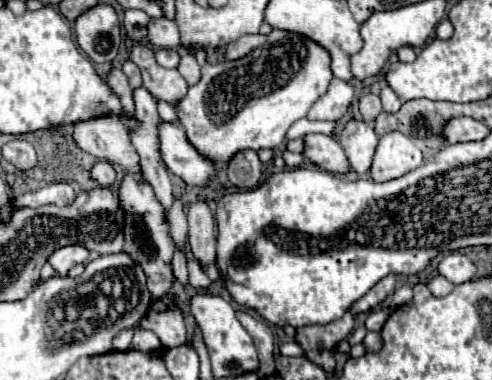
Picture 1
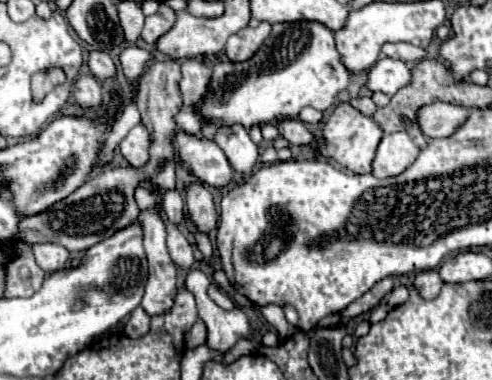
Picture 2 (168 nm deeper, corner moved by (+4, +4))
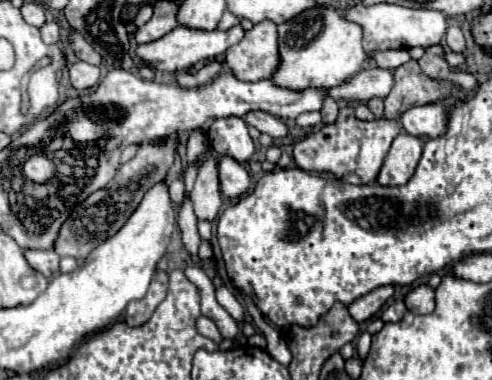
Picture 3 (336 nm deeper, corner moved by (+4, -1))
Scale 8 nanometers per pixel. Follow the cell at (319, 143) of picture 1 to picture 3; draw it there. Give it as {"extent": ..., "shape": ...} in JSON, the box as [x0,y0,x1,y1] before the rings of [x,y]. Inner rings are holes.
{"extent":[243,111,287,137],"shape":[[[249,111],[243,119],[245,119],[247,125],[253,125],[255,129],[259,129],[261,133],[267,133],[271,137],[285,137],[287,135],[285,123],[279,117],[271,115],[271,113],[265,113],[265,111]]]}

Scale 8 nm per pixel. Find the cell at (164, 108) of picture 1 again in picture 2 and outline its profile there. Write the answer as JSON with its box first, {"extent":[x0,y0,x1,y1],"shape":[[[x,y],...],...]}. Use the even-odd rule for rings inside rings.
{"extent":[175,110,201,134],"shape":[[[181,110],[177,116],[175,116],[175,122],[179,122],[181,130],[189,132],[189,134],[199,134],[201,130],[201,120],[195,116],[195,112],[191,110]]]}

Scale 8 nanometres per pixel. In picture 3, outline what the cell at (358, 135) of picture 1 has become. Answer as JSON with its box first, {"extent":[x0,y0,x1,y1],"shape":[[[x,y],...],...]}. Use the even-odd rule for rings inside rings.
{"extent":[293,107,401,183],"shape":[[[343,107],[333,125],[323,125],[317,133],[307,135],[303,141],[295,145],[293,157],[295,163],[305,171],[317,173],[333,173],[343,183],[373,183],[379,175],[383,159],[391,147],[391,141],[401,133],[397,121],[389,119],[373,119],[359,121],[353,115],[353,107]]]}

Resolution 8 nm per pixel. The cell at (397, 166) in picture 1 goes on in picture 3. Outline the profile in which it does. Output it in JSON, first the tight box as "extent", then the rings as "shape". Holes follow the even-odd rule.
{"extent":[377,133,423,187],"shape":[[[409,133],[397,135],[385,157],[385,163],[379,171],[377,181],[387,187],[405,185],[411,179],[411,175],[415,173],[415,167],[421,159],[421,149],[423,149],[421,139],[417,139]]]}

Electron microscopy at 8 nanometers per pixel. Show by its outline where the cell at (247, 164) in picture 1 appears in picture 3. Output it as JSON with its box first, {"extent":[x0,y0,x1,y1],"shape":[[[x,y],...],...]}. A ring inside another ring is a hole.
{"extent":[207,117,255,163],"shape":[[[241,117],[215,119],[207,131],[209,149],[217,155],[229,155],[239,163],[251,159],[255,147],[247,133],[247,123]]]}

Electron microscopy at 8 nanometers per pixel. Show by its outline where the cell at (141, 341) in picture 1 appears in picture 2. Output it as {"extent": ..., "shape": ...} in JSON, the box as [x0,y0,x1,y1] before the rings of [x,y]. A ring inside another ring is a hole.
{"extent":[123,306,151,338],"shape":[[[139,306],[137,310],[131,312],[131,318],[127,320],[123,332],[125,332],[125,336],[129,336],[129,338],[141,338],[143,334],[147,334],[149,322],[151,322],[151,318],[149,318],[149,316],[145,314],[145,310]]]}

